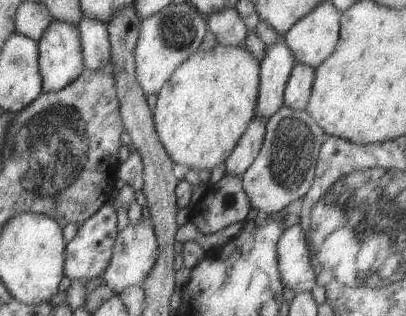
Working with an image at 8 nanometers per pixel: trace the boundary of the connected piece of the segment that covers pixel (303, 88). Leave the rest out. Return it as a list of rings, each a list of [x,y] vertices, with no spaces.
[[[295,63],[283,91],[283,105],[293,110],[304,110],[311,94],[314,68]]]

